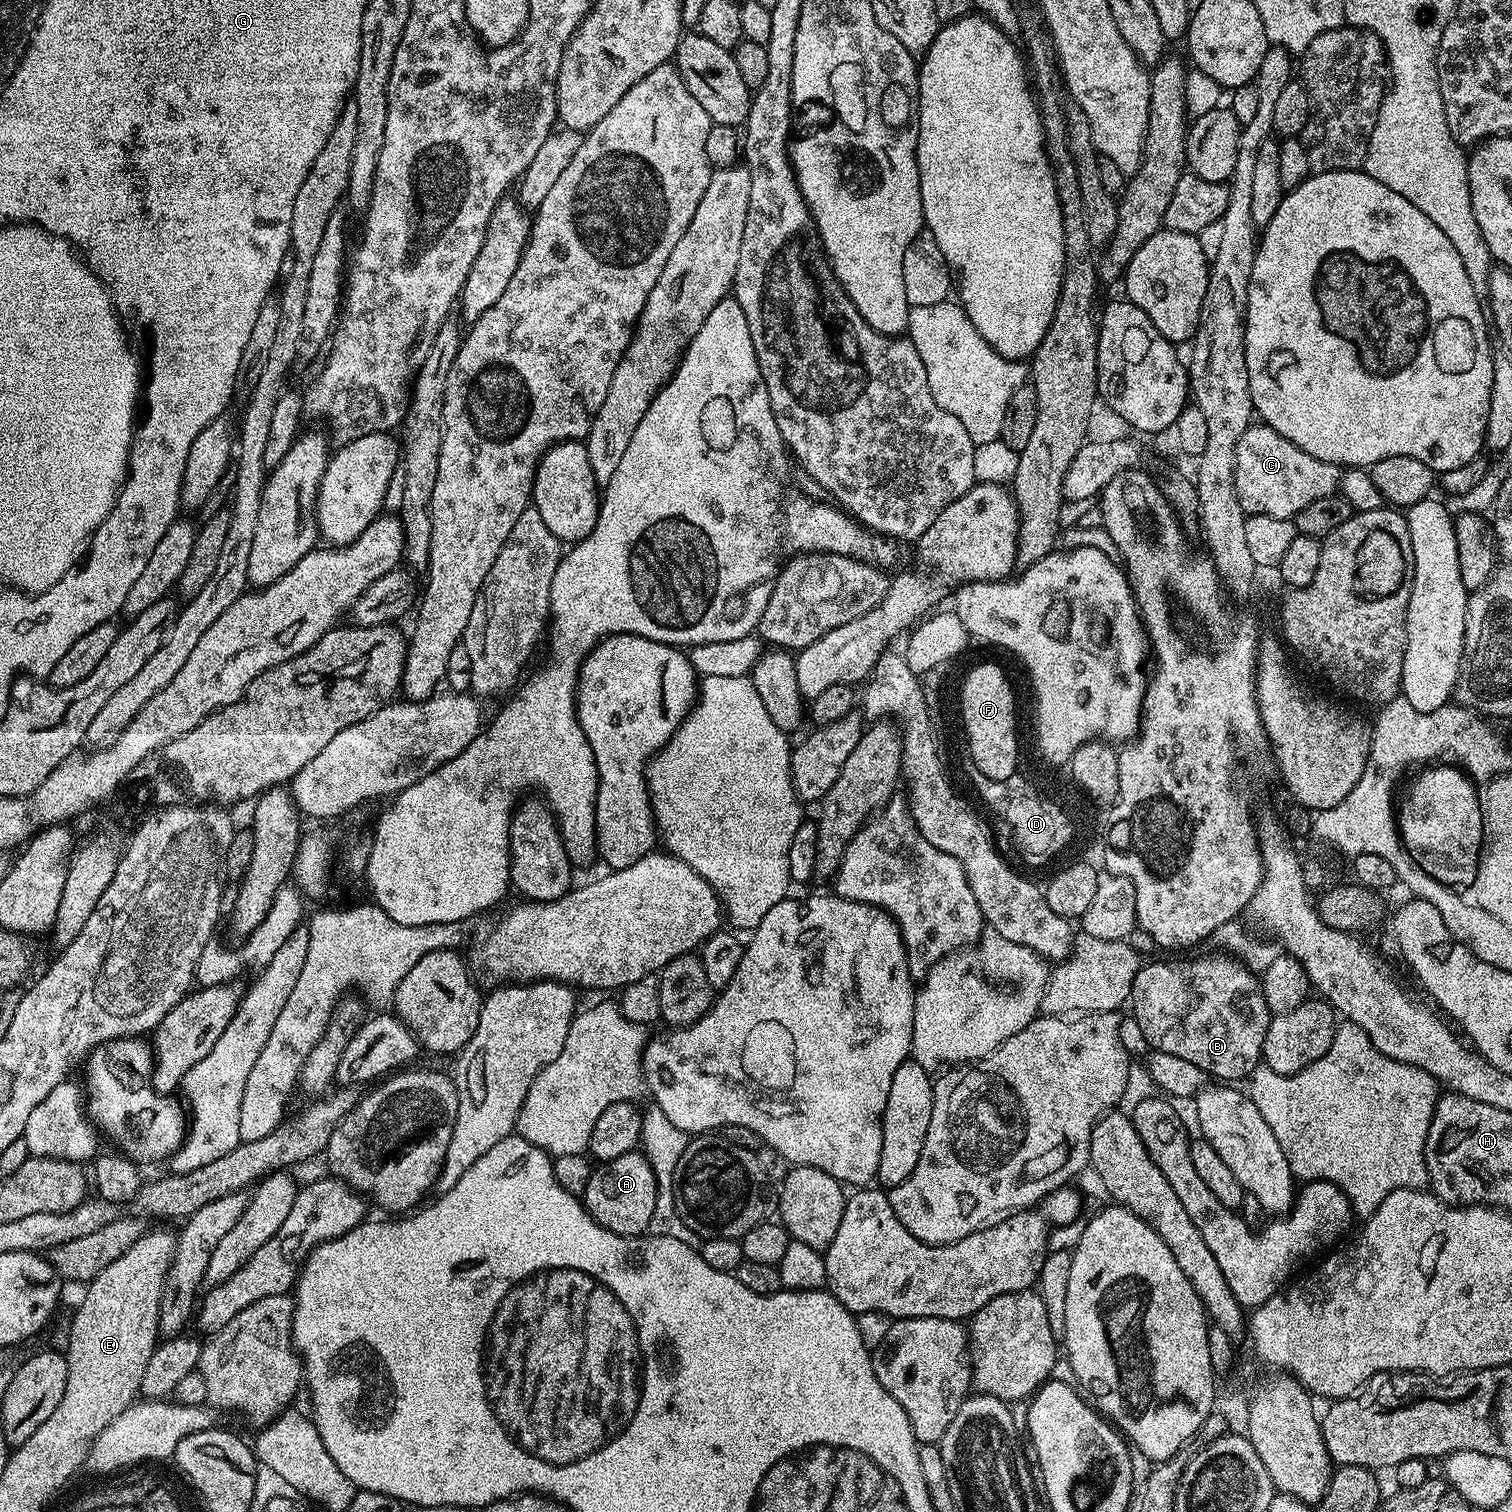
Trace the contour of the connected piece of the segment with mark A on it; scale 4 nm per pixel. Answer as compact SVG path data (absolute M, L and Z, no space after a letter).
M640 1150L622 1154L610 1162L593 1167L590 1182L582 1193L586 1211L606 1230L619 1236L643 1236L648 1232L654 1215L658 1180L651 1162Z

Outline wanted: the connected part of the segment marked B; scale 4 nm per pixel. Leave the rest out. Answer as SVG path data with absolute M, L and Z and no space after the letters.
M1214 955L1218 956L1145 963L1134 978L1130 1007L1149 1049L1186 1058L1186 1062L1194 1062L1206 1074L1217 1072L1220 1076L1248 1078L1255 1068L1261 1067L1266 1030L1274 1013L1268 1009L1264 991L1260 989L1259 975L1231 955Z

